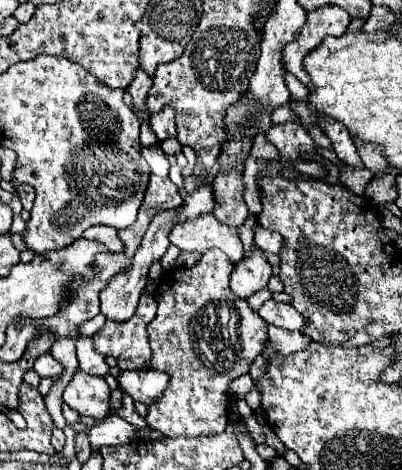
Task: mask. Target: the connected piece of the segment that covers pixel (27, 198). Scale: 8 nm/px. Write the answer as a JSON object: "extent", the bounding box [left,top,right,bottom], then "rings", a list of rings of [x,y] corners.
{"extent":[17,184,35,212],"rings":[[[21,184],[21,186],[17,186],[17,194],[19,194],[21,202],[23,202],[23,210],[29,212],[33,208],[33,200],[35,200],[33,188],[29,188],[27,184]]]}

